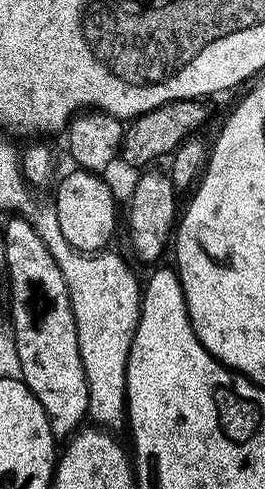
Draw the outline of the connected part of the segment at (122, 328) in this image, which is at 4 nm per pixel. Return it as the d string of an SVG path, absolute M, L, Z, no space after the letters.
M49 207L45 208L45 228L41 228L41 237L47 246L47 250L51 250L51 258L55 258L59 270L63 270L63 282L67 282L69 305L75 314L75 326L77 327L77 337L79 338L79 354L81 355L83 370L89 387L88 419L94 425L106 430L124 429L127 424L125 367L129 361L133 335L141 317L142 285L139 280L137 284L137 276L129 269L128 262L123 257L109 252L110 250L95 253L75 250L75 246L71 246L71 242L67 242L67 238L63 238L63 234L59 230L57 212L49 212Z

